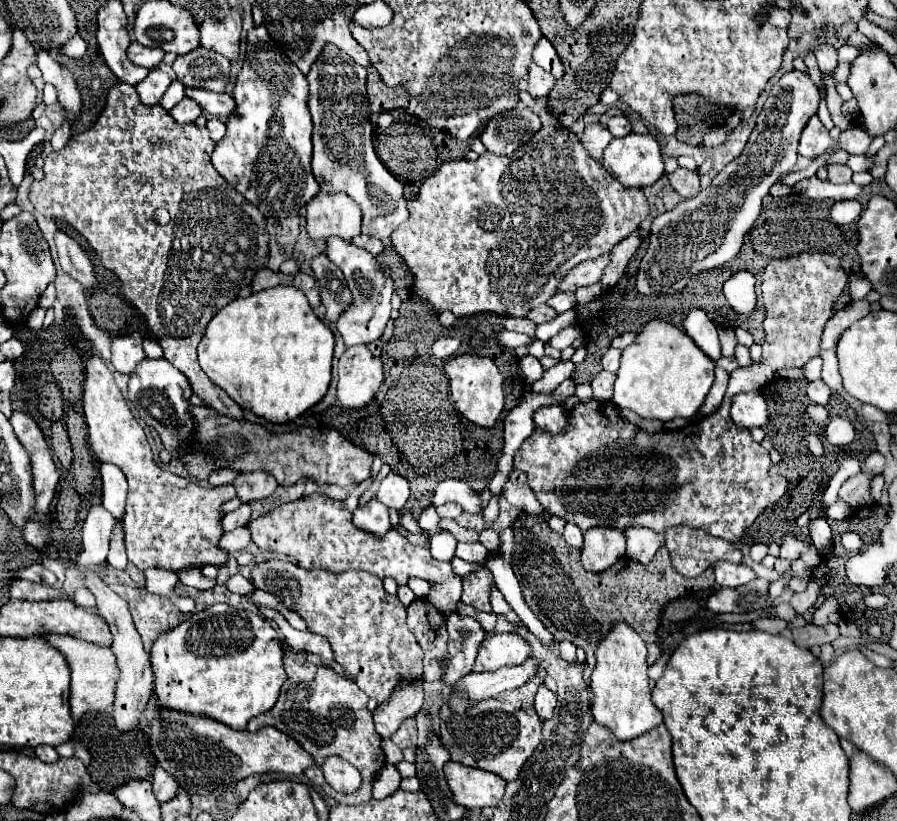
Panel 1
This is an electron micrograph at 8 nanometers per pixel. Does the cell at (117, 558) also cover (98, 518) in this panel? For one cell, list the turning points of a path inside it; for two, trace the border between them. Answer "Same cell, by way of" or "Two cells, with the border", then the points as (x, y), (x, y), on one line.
Two cells, with the border (107, 560), (107, 556), (109, 555), (109, 544), (113, 530), (116, 528), (116, 525), (118, 523), (121, 523)

